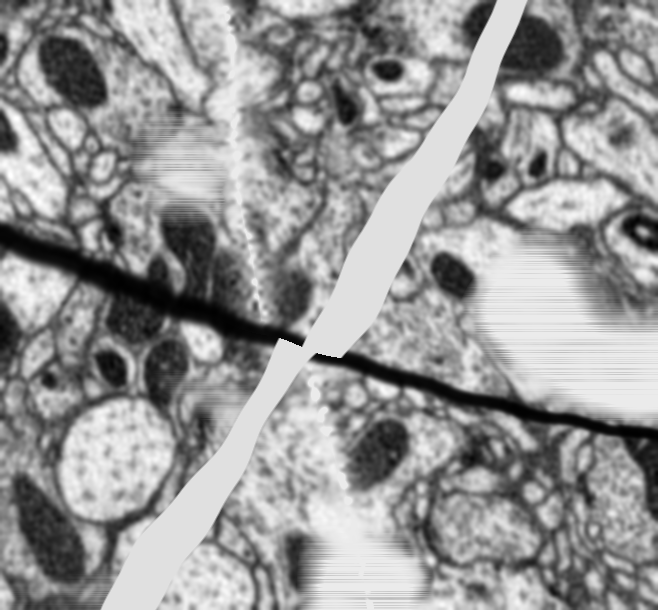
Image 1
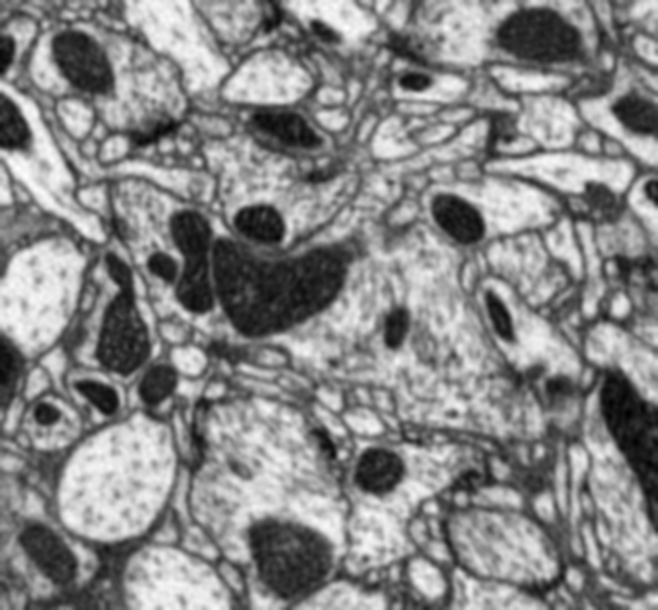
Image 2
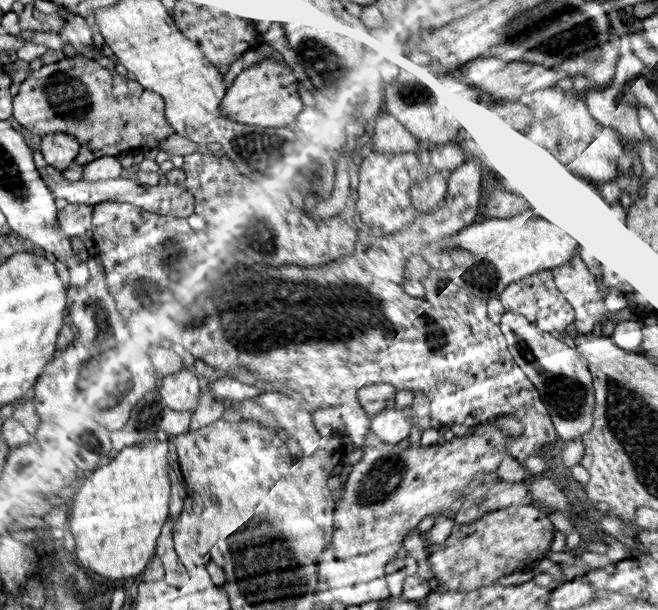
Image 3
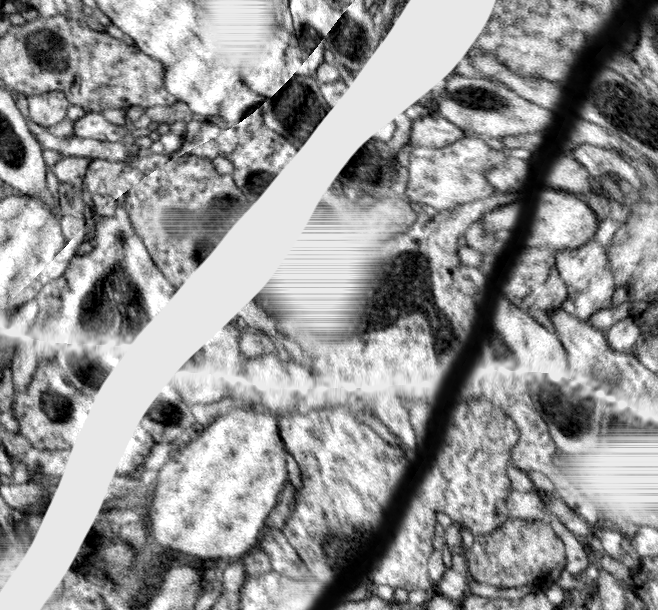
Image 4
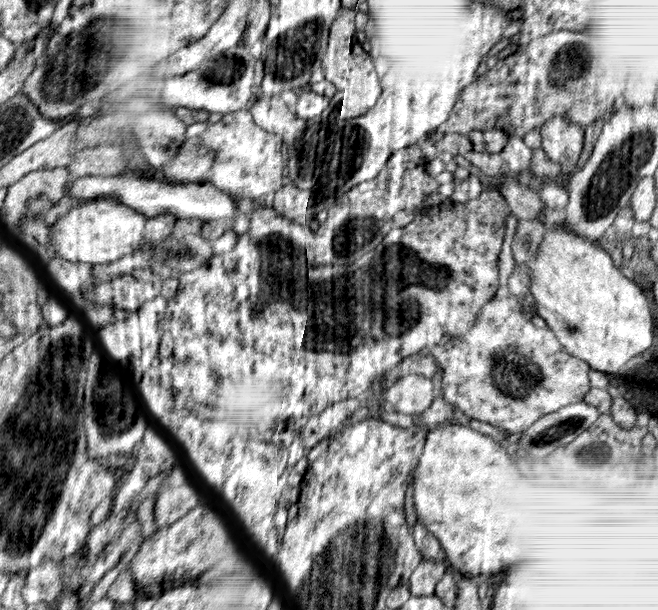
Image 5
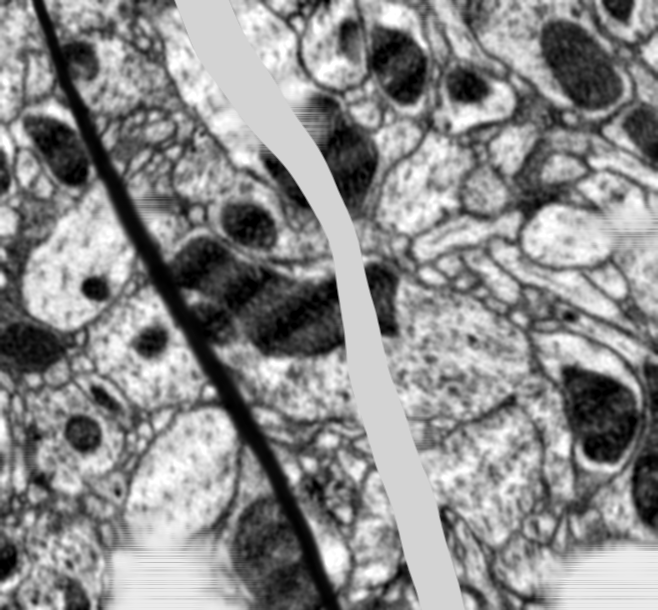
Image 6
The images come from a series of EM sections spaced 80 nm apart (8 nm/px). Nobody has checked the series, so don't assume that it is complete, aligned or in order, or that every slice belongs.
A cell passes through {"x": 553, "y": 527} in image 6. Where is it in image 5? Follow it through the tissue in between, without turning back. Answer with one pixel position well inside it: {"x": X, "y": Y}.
{"x": 175, "y": 503}

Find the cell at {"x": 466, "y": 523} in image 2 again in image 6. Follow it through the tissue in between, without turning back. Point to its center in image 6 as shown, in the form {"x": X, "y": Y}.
{"x": 531, "y": 571}

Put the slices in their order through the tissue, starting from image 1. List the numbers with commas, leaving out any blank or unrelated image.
1, 2, 3, 4, 5, 6

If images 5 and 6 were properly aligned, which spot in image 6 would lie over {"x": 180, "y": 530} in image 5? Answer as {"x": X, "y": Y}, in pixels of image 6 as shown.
{"x": 528, "y": 545}

